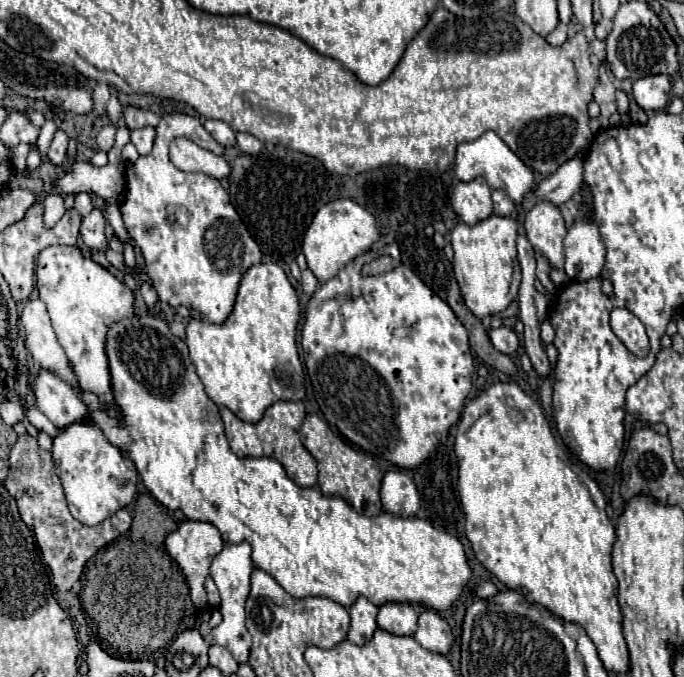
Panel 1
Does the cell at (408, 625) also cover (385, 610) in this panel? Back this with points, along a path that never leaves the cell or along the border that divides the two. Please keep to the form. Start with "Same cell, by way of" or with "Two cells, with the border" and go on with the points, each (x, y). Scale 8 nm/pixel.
Same cell, by way of (407, 624)

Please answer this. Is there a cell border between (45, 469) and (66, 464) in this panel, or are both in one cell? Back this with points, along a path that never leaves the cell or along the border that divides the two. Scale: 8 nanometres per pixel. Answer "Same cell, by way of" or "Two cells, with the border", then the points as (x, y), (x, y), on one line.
Two cells, with the border (51, 451), (57, 474), (59, 475), (59, 478), (61, 479), (63, 485), (63, 490), (66, 496), (68, 509), (71, 511), (71, 514), (76, 518)

